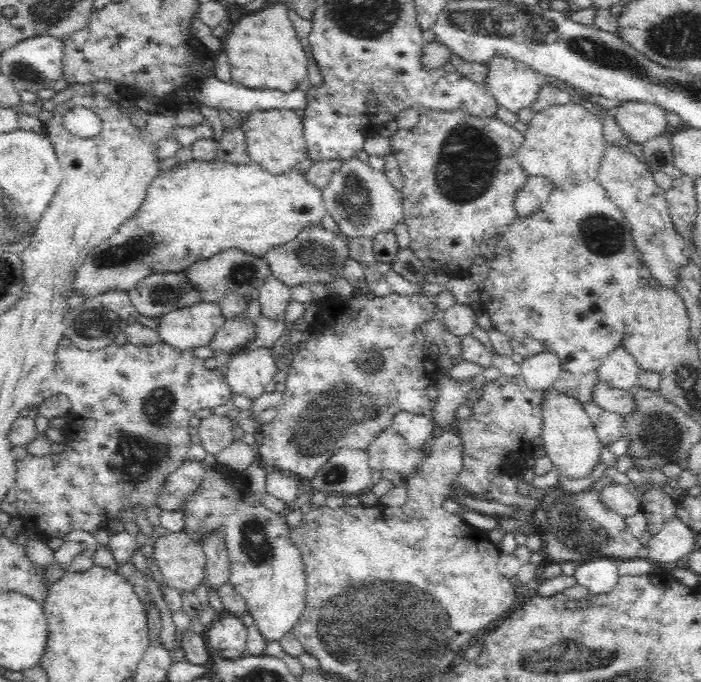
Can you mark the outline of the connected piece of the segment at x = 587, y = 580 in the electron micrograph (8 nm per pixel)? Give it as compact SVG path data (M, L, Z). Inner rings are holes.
M596 559L587 563L578 563L574 578L579 586L585 587L590 593L605 594L614 590L618 584L620 573L619 560Z

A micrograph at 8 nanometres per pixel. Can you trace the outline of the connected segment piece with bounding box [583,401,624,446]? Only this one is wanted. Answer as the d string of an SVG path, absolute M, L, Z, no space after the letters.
M592 401L583 403L583 407L594 423L595 431L603 445L608 446L622 438L624 432L622 415L604 410Z

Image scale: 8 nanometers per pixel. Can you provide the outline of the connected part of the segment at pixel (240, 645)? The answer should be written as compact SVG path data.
M239 616L216 620L205 630L205 637L212 656L218 654L230 660L245 656L247 627Z

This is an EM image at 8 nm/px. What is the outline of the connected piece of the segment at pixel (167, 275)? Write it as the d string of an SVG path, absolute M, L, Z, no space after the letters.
M156 272L143 278L133 289L127 290L132 305L138 315L144 317L158 317L170 311L179 310L186 306L193 306L201 302L197 290L186 280L183 272Z

